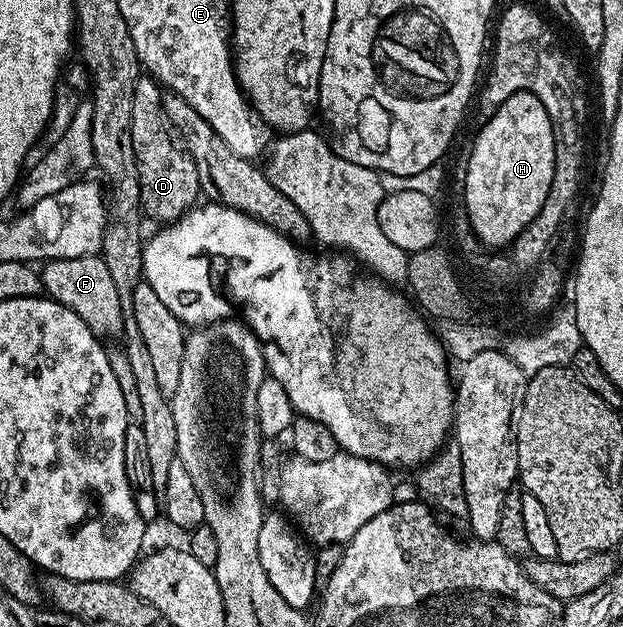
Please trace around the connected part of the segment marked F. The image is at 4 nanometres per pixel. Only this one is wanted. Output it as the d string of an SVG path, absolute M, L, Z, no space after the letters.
M100 254L79 256L77 259L63 259L46 262L40 270L44 292L52 300L69 307L89 327L96 337L122 336L127 325L125 303L117 291L113 275Z

